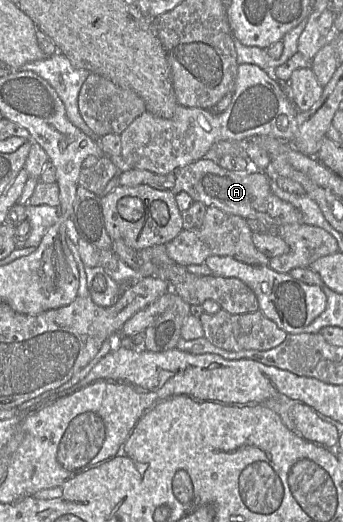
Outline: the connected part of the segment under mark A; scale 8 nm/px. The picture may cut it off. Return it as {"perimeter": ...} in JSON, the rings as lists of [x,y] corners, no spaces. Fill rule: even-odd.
{"perimeter":[[[212,156],[178,168],[168,174],[156,174],[148,170],[131,169],[119,172],[121,186],[149,185],[155,189],[171,191],[175,195],[188,193],[194,201],[207,207],[214,206],[222,211],[240,216],[244,219],[259,219],[271,227],[302,223],[302,213],[295,206],[286,202],[271,191],[272,174],[267,172],[234,172],[222,168]]]}

